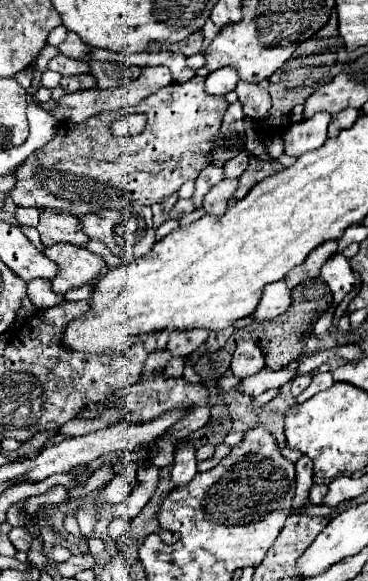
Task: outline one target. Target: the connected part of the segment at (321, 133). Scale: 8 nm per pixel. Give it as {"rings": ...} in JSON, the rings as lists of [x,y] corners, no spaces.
{"rings":[[[316,113],[308,121],[294,123],[284,135],[284,143],[286,143],[284,145],[284,153],[300,157],[306,151],[318,149],[328,139],[326,137],[328,123],[330,123],[330,115],[328,113]]]}

